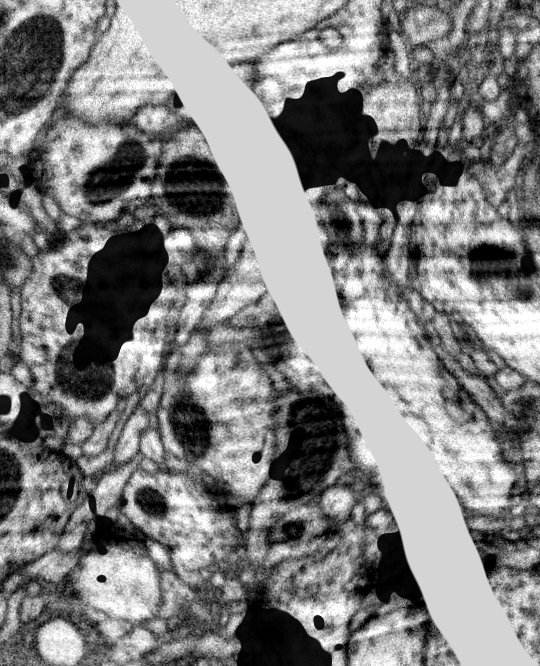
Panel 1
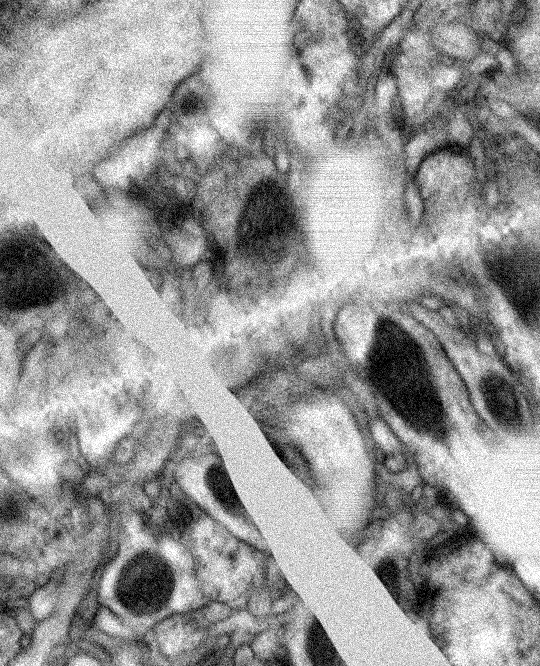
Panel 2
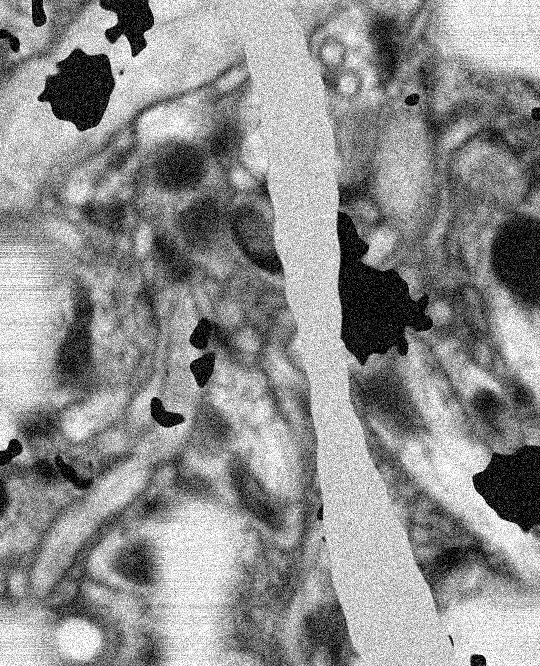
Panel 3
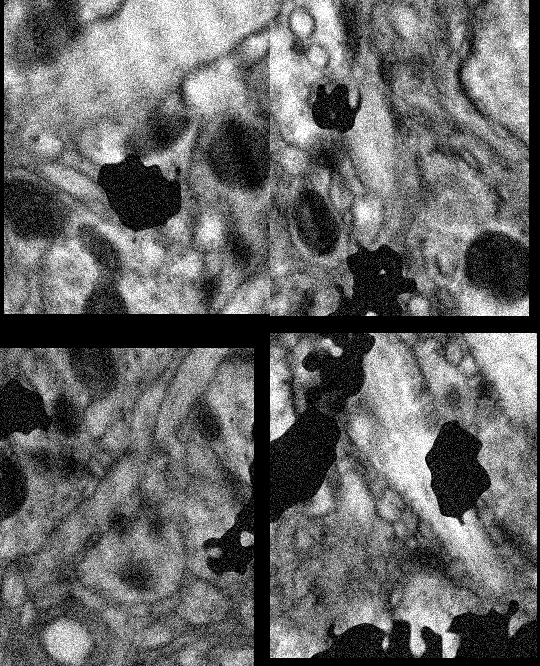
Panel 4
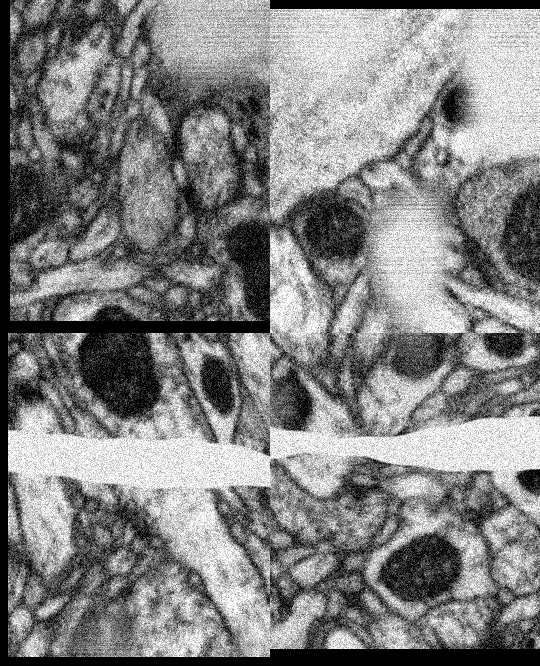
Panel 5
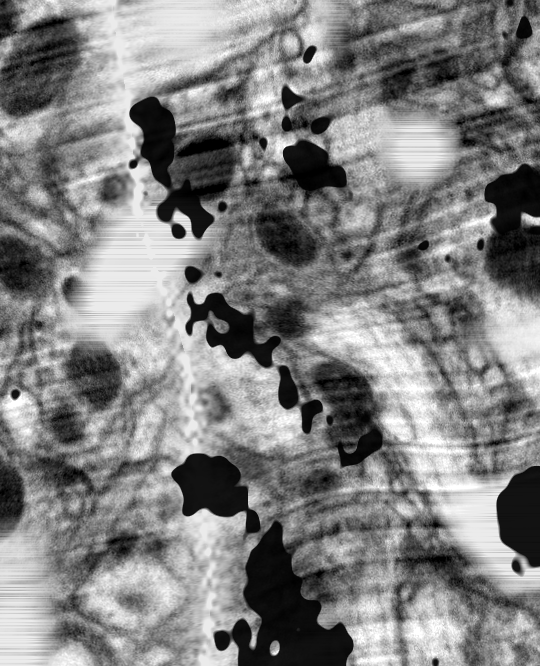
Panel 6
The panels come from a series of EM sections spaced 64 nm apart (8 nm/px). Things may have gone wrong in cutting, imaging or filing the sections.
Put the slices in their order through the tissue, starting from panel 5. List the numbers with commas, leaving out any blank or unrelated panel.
5, 2, 3, 4, 6, 1

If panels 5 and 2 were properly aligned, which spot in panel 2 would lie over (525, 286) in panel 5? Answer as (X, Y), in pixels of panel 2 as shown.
(245, 280)

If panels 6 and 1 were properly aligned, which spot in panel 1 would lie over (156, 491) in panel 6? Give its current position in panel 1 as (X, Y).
(141, 488)

